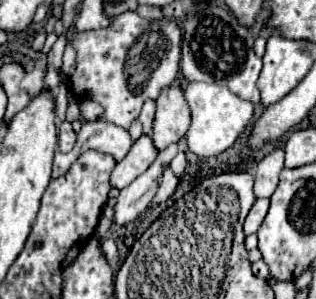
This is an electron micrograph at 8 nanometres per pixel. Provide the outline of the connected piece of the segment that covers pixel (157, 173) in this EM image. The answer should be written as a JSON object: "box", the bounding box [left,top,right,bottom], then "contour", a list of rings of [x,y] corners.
{"box":[112,145,180,227],"contour":[[[170,145],[168,149],[164,149],[164,153],[158,153],[150,169],[120,191],[120,195],[116,197],[116,205],[114,205],[114,217],[112,217],[114,225],[124,227],[132,223],[148,207],[148,203],[156,195],[156,189],[160,187],[164,169],[172,163],[178,151],[180,151],[180,145]]]}

